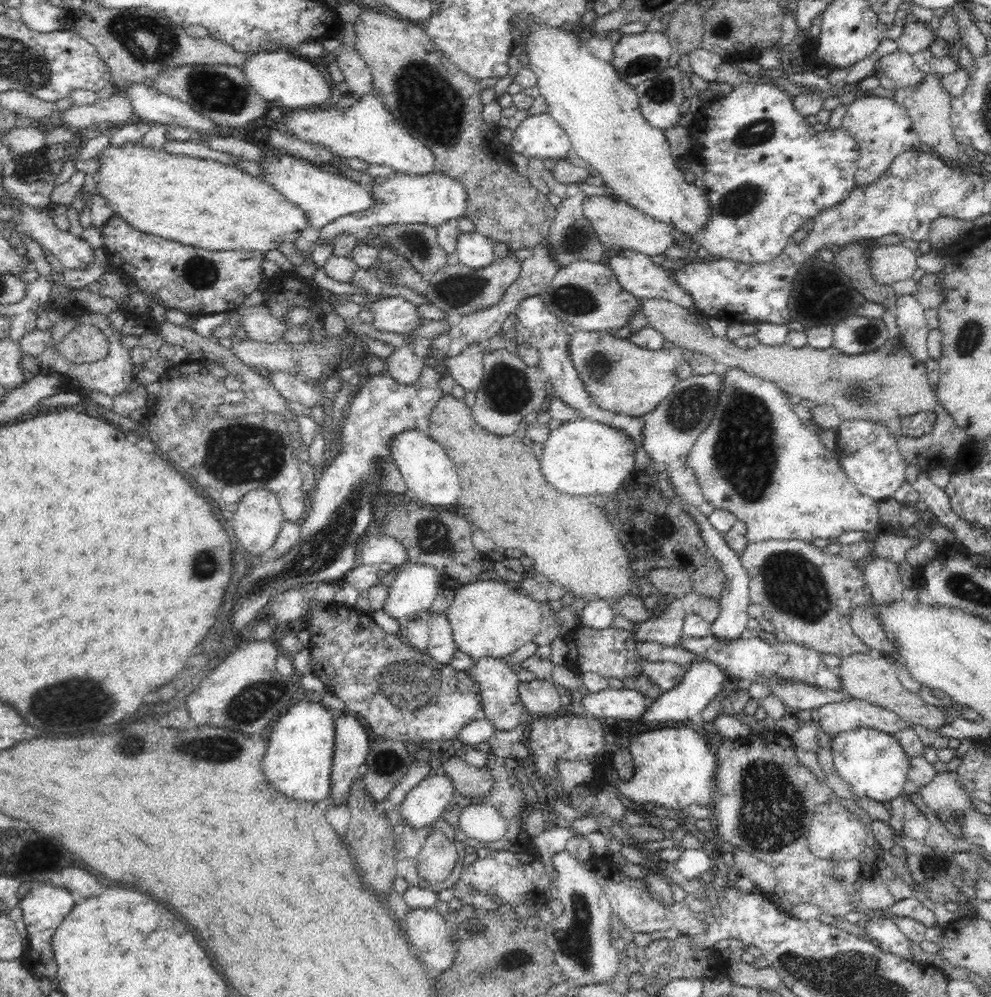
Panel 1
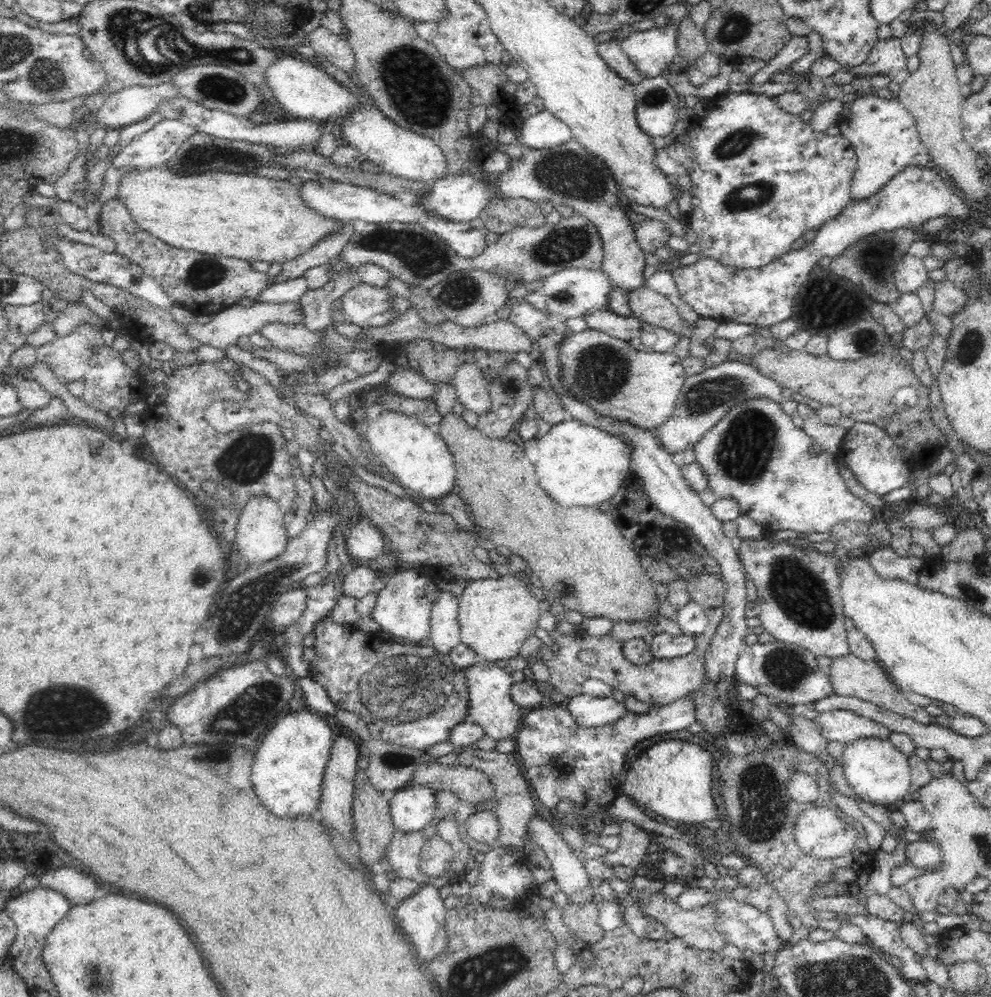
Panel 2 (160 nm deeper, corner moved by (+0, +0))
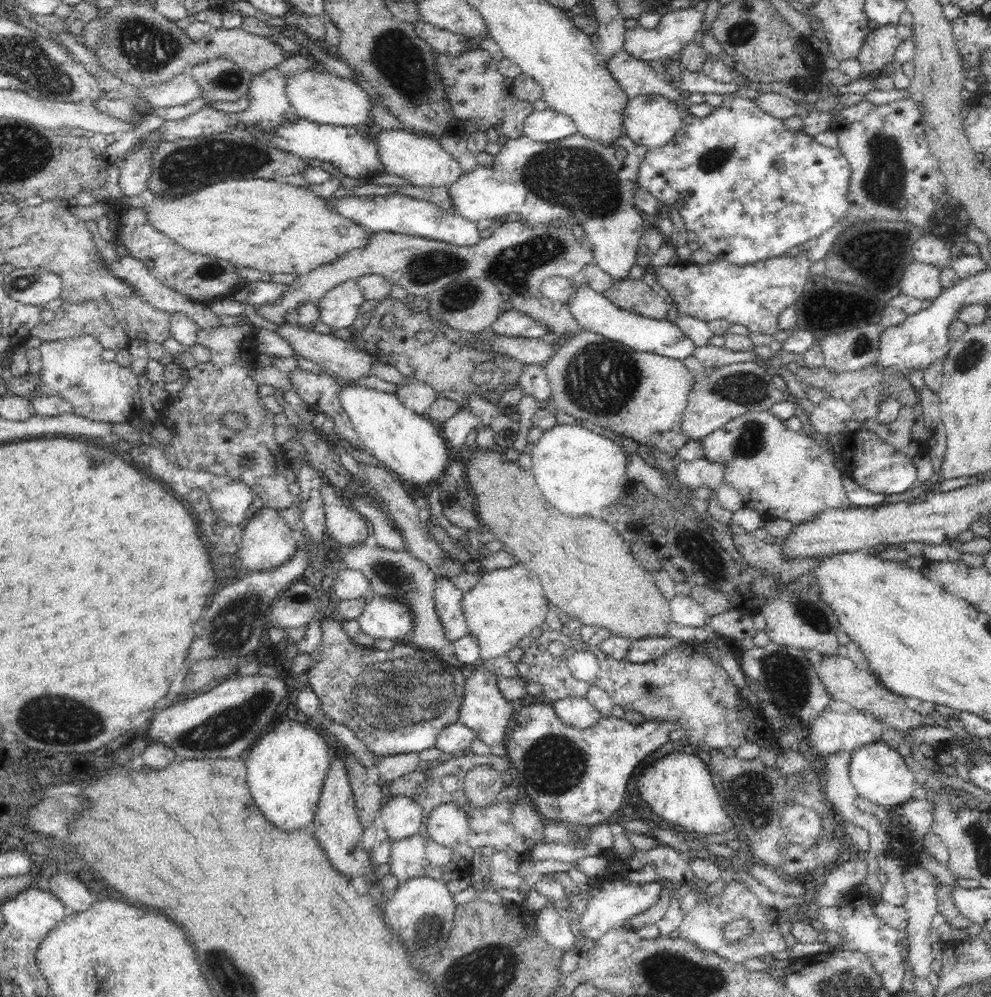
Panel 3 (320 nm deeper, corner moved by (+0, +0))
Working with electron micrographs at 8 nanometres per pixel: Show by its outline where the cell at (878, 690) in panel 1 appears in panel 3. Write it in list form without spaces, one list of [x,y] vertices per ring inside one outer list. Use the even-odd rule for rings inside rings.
[[[843,654],[823,655],[822,660],[815,667],[818,678],[825,686],[827,693],[840,702],[850,704],[852,708],[878,719],[884,724],[895,728],[905,738],[906,732],[918,728],[923,722],[923,716],[907,706],[906,697],[890,692],[870,670],[860,670],[852,660]]]

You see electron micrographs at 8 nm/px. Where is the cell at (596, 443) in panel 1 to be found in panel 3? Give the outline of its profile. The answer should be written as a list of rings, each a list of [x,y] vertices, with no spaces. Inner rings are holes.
[[[562,424],[556,425],[550,430],[544,431],[538,442],[533,444],[531,450],[531,473],[534,476],[537,487],[543,497],[550,502],[558,512],[572,516],[572,518],[584,518],[596,512],[596,516],[606,506],[610,506],[618,500],[620,494],[628,484],[627,454],[624,447],[590,431],[580,425]]]

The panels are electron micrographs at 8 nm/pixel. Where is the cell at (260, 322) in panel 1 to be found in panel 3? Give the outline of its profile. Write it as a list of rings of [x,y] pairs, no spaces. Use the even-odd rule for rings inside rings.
[[[289,323],[278,326],[274,332],[283,340],[286,340],[298,352],[299,356],[312,360],[312,362],[324,368],[326,373],[330,373],[332,377],[339,379],[341,383],[371,376],[370,371],[376,361],[375,356],[357,348],[352,342],[338,339],[329,334],[318,334],[318,332],[310,330],[310,328],[297,327]]]

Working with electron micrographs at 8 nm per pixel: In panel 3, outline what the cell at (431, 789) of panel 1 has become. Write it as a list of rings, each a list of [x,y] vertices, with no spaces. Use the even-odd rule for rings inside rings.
[[[406,795],[394,796],[387,801],[386,806],[379,811],[382,813],[389,841],[396,842],[419,834],[422,807]]]

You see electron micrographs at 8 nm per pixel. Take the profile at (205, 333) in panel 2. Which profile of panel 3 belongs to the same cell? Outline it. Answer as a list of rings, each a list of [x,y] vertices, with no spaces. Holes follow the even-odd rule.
[[[245,314],[240,316],[243,318],[242,325],[199,330],[197,343],[211,350],[210,361],[198,363],[190,370],[183,369],[182,374],[188,376],[189,381],[178,394],[166,400],[157,420],[172,433],[172,442],[160,446],[164,453],[168,453],[172,463],[178,463],[181,468],[211,473],[216,478],[226,476],[230,481],[240,481],[254,493],[254,502],[246,512],[244,523],[212,526],[212,522],[206,522],[206,526],[197,526],[207,550],[219,561],[227,557],[236,558],[246,522],[260,508],[281,512],[299,501],[299,496],[288,490],[283,474],[290,462],[283,454],[282,445],[275,441],[278,421],[262,402],[262,396],[258,393],[261,384],[251,376],[260,355],[253,343],[255,327]],[[226,413],[243,414],[247,421],[245,428],[234,430],[226,427],[220,419]]]

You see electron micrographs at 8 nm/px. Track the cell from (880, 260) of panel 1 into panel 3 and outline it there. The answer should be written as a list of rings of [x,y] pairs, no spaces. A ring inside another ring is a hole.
[[[910,262],[900,278],[902,295],[917,302],[934,300],[944,290],[940,284],[940,272],[931,264]]]

